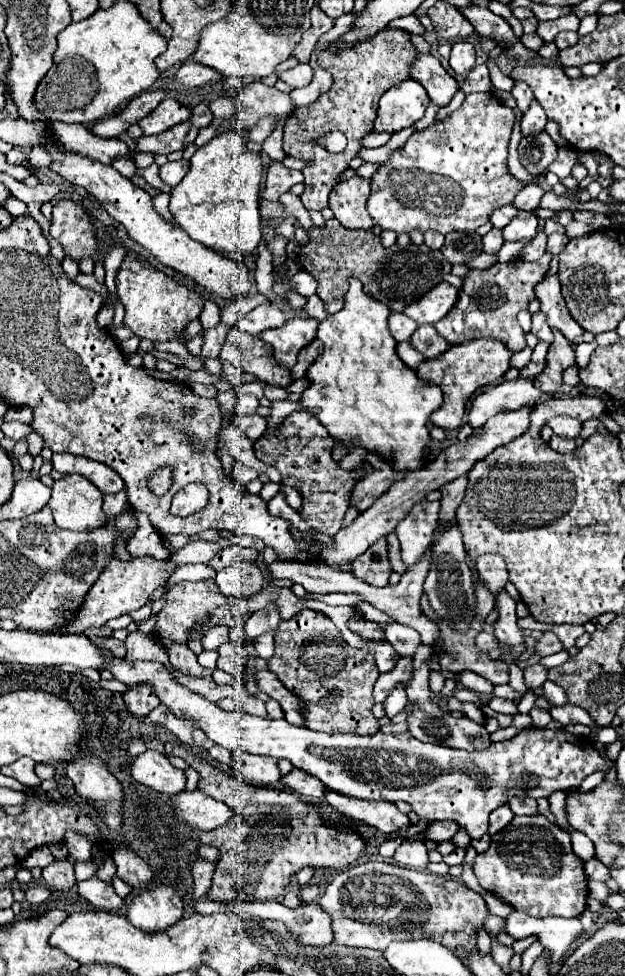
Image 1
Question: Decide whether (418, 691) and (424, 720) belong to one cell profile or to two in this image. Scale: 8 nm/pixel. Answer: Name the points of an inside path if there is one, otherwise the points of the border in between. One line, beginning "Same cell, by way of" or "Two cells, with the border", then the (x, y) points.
Same cell, by way of (429, 714)

